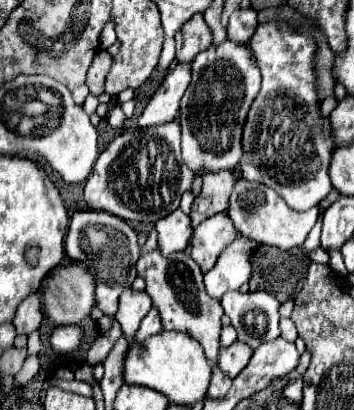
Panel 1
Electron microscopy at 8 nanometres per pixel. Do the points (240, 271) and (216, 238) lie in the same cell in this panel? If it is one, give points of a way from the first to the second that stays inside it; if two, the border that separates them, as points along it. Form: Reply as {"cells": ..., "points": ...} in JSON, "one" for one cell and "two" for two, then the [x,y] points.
{"cells":"two","points":[[203,274],[211,272],[214,265],[218,262],[218,257],[240,235]]}

